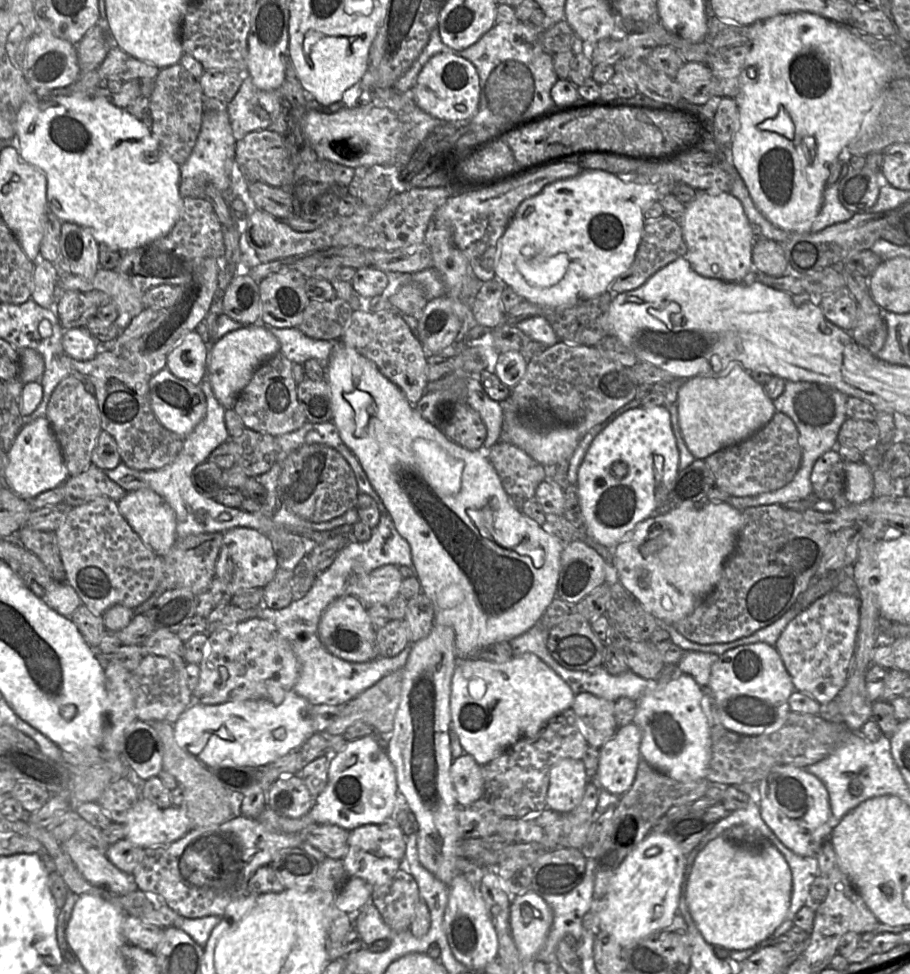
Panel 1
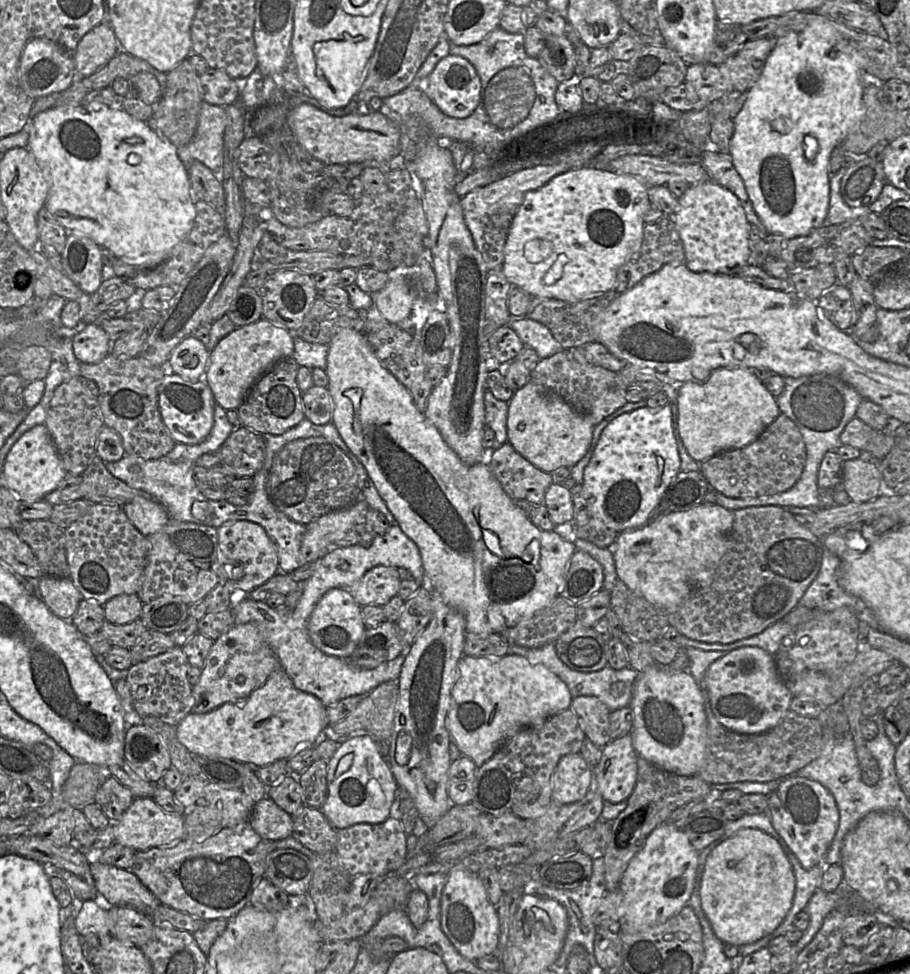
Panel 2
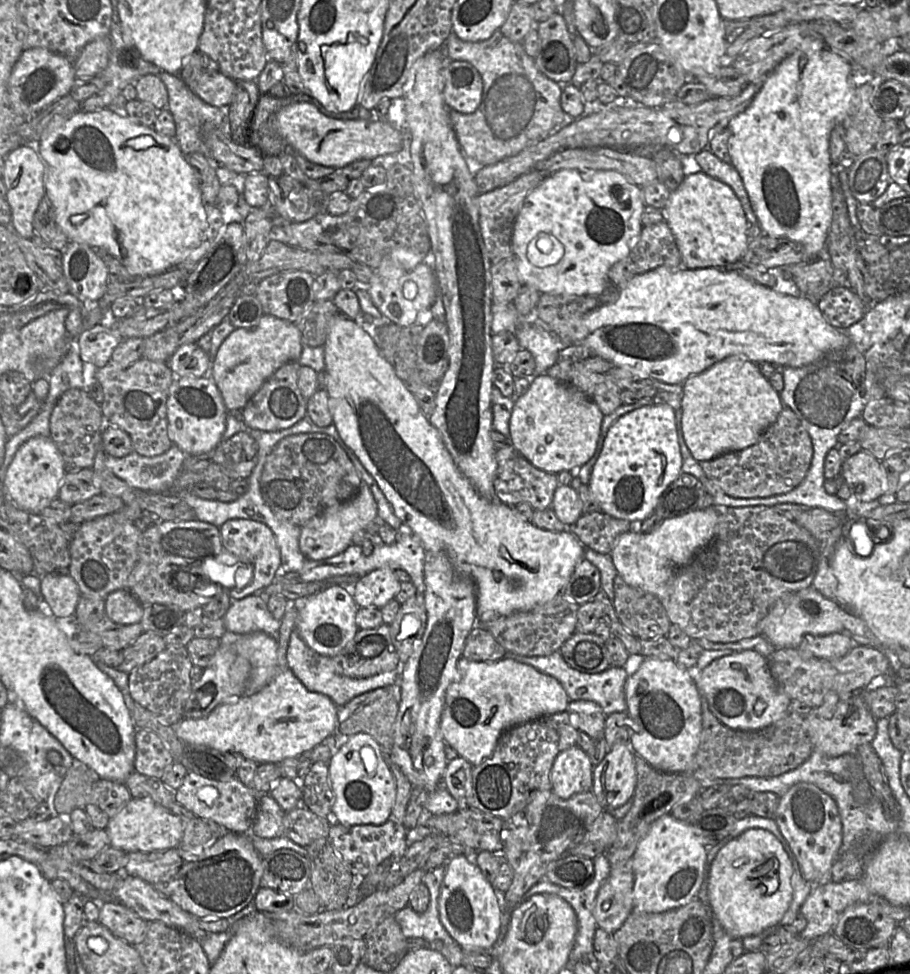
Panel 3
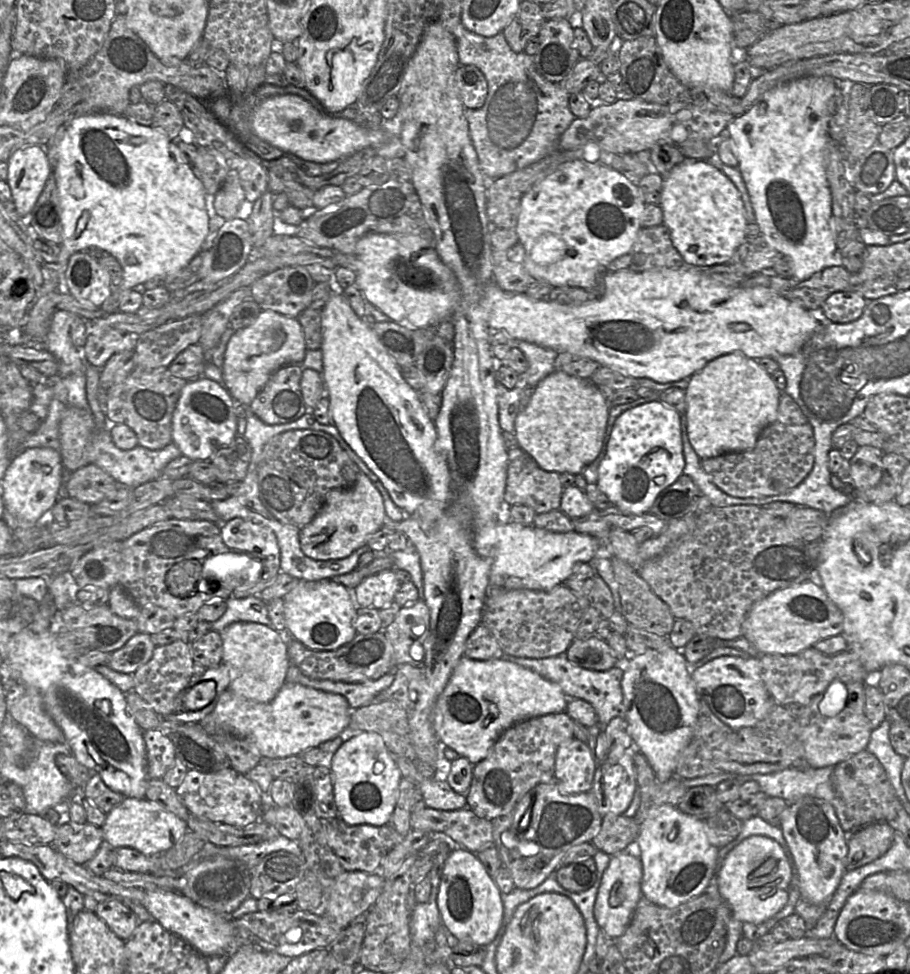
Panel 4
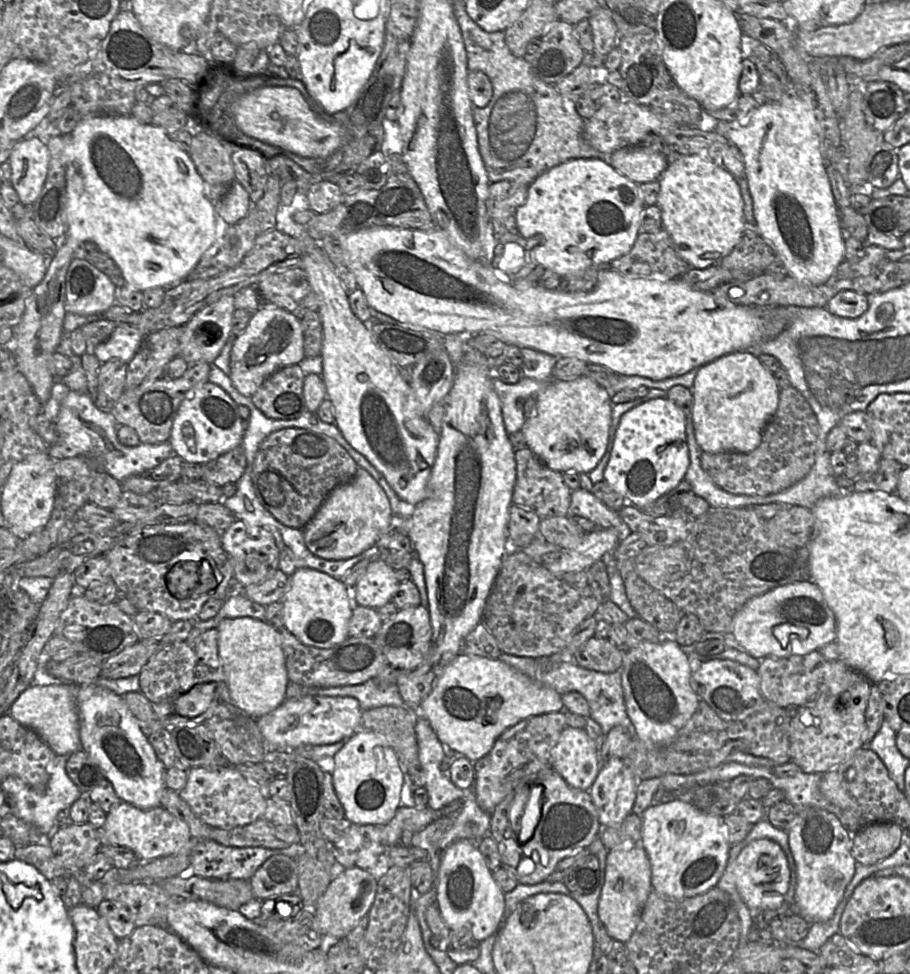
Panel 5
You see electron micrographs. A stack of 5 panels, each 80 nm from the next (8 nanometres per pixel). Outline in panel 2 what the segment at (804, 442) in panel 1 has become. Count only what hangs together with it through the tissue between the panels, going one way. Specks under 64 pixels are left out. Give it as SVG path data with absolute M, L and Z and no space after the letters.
M818 373L798 378L784 377L784 381L785 388L783 392L776 397L777 405L780 412L787 415L796 424L801 432L806 447L806 462L799 480L790 489L784 492L757 498L731 498L716 491L716 504L731 511L752 506L768 505L780 507L803 507L810 509L828 508L823 507L818 497L819 487L817 485L817 478L819 467L826 452L836 450L840 445L842 445L840 442L840 434L847 423L856 417L857 408L863 399L853 387L846 384L838 377L830 374Z

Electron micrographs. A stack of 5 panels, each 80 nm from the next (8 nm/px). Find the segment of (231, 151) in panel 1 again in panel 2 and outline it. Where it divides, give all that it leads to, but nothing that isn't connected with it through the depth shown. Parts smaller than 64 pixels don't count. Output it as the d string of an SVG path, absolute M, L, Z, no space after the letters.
M201 104L198 125L193 139L178 148L178 155L187 171L197 160L207 166L216 179L223 184L223 148L227 126L226 107Z

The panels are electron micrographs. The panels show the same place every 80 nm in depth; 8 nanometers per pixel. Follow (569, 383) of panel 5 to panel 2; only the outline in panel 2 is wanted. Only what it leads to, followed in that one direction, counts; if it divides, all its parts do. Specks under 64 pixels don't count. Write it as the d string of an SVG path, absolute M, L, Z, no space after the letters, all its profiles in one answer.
M532 381L514 391L512 398L508 402L508 442L529 462L546 472L551 473L562 466L571 468L579 462L589 450L594 427L595 425L588 416L576 411L566 401Z

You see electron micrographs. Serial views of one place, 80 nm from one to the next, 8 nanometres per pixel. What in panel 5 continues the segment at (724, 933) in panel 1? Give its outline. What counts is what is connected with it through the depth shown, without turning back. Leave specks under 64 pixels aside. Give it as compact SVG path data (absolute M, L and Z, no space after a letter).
M756 839L745 846L735 860L735 884L741 901L750 911L779 908L790 884L790 869L785 852L775 841Z

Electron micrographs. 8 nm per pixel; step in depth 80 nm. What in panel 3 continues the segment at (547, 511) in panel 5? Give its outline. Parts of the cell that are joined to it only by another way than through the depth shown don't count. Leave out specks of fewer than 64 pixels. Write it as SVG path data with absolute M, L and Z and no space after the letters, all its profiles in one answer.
M511 444L496 449L495 458L497 461L497 471L494 479L495 500L509 506L527 502L533 509L551 507L554 492L560 485L555 473L549 473L535 467Z

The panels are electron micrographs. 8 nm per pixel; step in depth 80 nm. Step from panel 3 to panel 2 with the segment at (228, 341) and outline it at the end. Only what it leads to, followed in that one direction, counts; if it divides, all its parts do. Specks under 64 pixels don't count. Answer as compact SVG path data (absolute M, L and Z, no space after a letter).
M261 318L253 324L237 327L222 338L209 353L209 365L206 369L206 384L212 391L215 403L225 411L237 410L263 375L279 361L292 357L293 337L291 331Z

